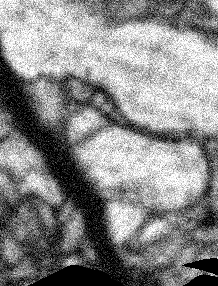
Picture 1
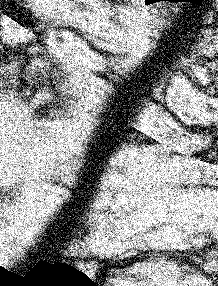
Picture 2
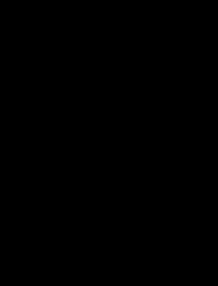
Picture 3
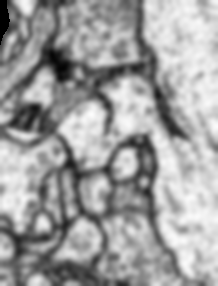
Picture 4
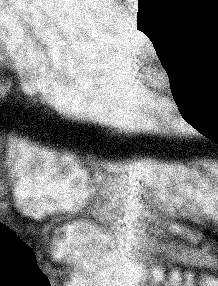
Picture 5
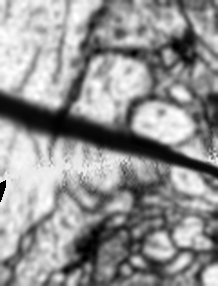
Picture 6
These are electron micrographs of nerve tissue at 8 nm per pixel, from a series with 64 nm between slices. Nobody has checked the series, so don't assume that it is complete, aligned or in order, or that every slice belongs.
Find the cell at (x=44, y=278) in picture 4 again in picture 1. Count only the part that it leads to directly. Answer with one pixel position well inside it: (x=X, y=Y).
(x=47, y=189)

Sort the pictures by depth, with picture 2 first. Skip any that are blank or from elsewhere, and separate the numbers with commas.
2, 5, 4, 6, 1

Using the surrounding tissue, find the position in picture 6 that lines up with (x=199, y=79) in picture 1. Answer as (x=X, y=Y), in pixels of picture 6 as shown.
(x=21, y=58)

